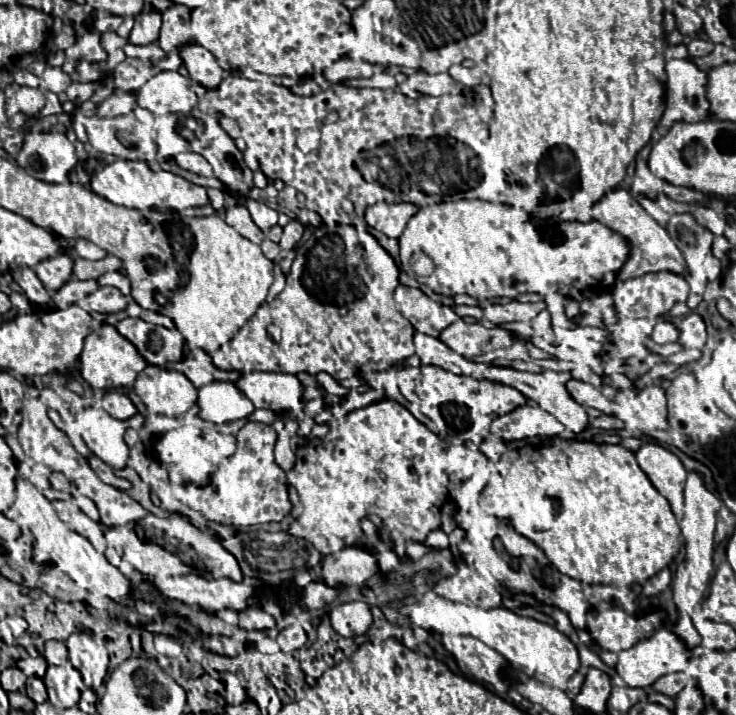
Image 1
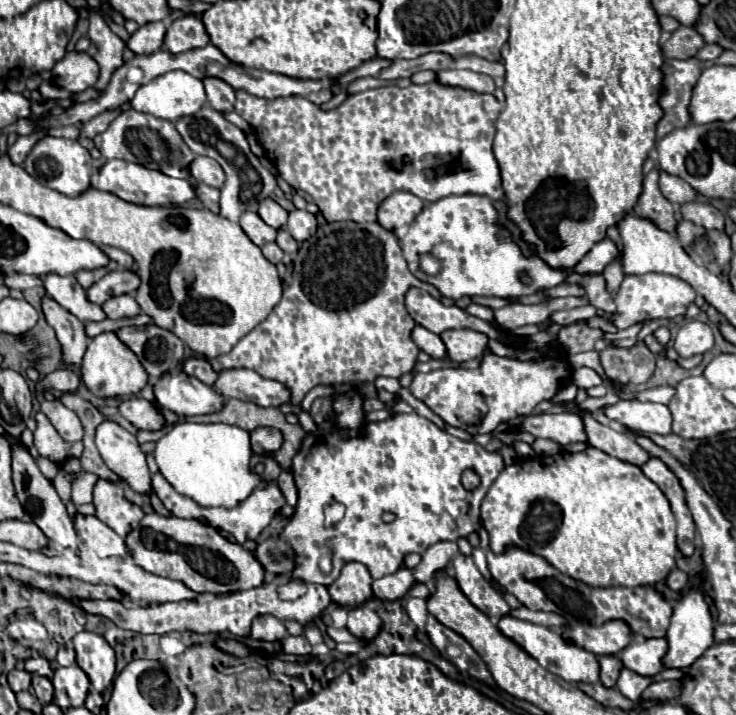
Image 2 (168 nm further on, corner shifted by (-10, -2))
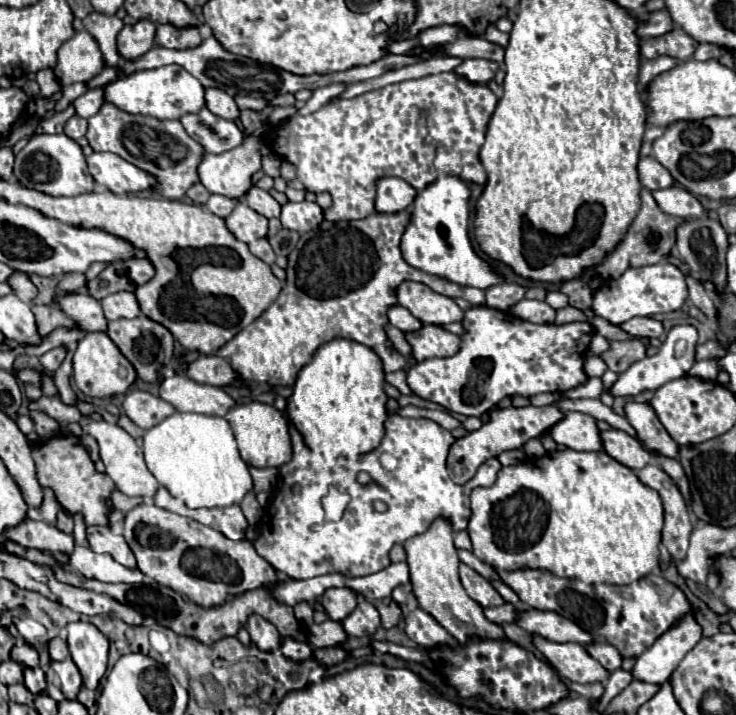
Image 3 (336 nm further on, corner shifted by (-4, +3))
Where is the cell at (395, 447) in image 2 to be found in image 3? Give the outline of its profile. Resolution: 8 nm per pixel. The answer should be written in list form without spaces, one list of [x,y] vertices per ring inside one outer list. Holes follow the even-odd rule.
[[[392,413],[386,419],[386,435],[382,443],[366,453],[356,457],[354,463],[346,463],[344,467],[334,467],[328,471],[328,467],[321,467],[310,449],[302,443],[302,435],[289,423],[289,431],[292,443],[292,461],[282,465],[278,469],[278,485],[274,491],[274,497],[270,499],[268,507],[264,507],[264,515],[258,521],[258,537],[254,541],[254,547],[258,555],[262,555],[276,571],[286,573],[290,579],[310,579],[318,577],[324,573],[342,573],[348,577],[364,577],[372,575],[376,571],[382,571],[390,565],[388,551],[392,549],[394,543],[404,543],[406,539],[424,533],[430,523],[436,517],[448,517],[452,521],[454,531],[462,531],[468,527],[470,519],[470,493],[474,487],[480,485],[492,485],[496,481],[496,473],[500,471],[500,461],[498,459],[488,459],[486,463],[480,465],[480,471],[470,479],[466,485],[456,485],[450,481],[446,473],[446,455],[450,449],[450,443],[454,443],[454,437],[450,431],[444,431],[438,423],[430,419],[408,419]],[[360,471],[366,471],[370,475],[370,483],[362,485],[358,483],[356,475]],[[322,481],[330,481],[328,493],[322,497],[322,509],[324,509],[324,521],[322,523],[302,523],[302,503],[306,503],[306,497],[316,497],[318,491],[324,489]],[[380,499],[386,503],[388,511],[378,513],[374,511],[372,503]]]

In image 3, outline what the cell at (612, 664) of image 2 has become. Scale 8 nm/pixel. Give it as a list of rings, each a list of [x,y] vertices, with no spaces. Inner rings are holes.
[[[600,641],[588,643],[588,645],[586,645],[586,651],[588,651],[596,661],[600,661],[602,667],[608,669],[608,671],[616,671],[616,669],[620,667],[620,663],[622,663],[622,657],[618,655],[618,649],[610,647],[608,643],[600,643]]]

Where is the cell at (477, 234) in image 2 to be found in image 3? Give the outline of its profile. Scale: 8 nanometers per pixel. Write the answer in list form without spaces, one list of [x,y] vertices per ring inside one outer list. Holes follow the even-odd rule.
[[[442,175],[442,179],[436,179],[434,183],[418,191],[412,205],[410,225],[402,237],[402,255],[412,267],[422,269],[430,275],[444,277],[458,285],[488,289],[502,283],[502,277],[492,273],[490,265],[472,251],[468,237],[468,199],[470,189],[466,181],[454,175]]]

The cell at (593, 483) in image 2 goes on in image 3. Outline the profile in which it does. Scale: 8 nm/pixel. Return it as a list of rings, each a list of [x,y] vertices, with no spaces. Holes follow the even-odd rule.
[[[564,449],[502,467],[492,487],[476,487],[472,491],[470,509],[468,535],[472,539],[472,553],[498,571],[540,569],[556,577],[582,579],[586,583],[630,585],[652,573],[660,561],[658,545],[664,511],[658,493],[604,451]]]

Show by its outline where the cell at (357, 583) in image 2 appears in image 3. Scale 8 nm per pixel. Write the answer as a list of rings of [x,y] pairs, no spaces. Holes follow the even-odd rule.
[[[330,589],[324,591],[320,603],[332,621],[342,621],[356,607],[356,593],[352,589]]]

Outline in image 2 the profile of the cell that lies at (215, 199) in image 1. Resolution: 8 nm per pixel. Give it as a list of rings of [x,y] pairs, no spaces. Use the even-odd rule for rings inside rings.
[[[200,184],[198,190],[196,190],[196,196],[198,196],[198,200],[200,200],[208,210],[212,210],[214,214],[220,212],[220,204],[218,204],[218,200],[220,200],[220,190],[218,190],[218,188]]]

